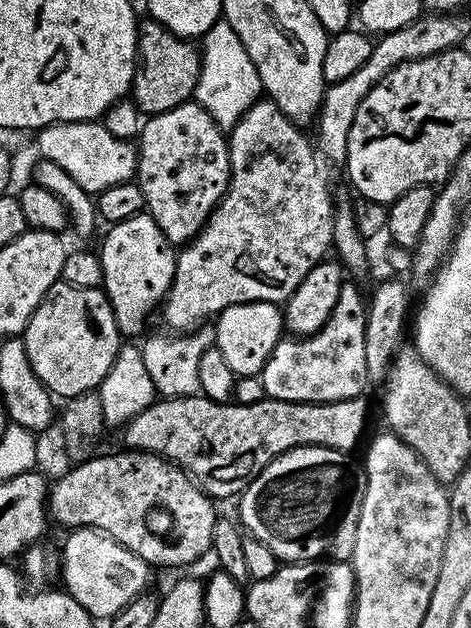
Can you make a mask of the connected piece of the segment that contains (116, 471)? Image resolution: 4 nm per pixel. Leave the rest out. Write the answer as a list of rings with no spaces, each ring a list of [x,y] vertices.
[[[122,449],[122,454],[101,454],[90,456],[83,462],[70,465],[69,471],[58,480],[57,483],[50,485],[47,490],[47,514],[50,519],[62,522],[65,528],[92,528],[100,530],[101,533],[109,538],[114,538],[123,548],[127,548],[135,556],[139,556],[150,567],[156,566],[185,566],[188,562],[193,562],[196,558],[201,558],[204,554],[208,555],[211,550],[211,528],[216,522],[219,514],[213,511],[215,506],[214,499],[201,491],[201,487],[189,477],[185,471],[174,466],[165,458],[160,458],[158,454],[148,454],[145,450]]]

